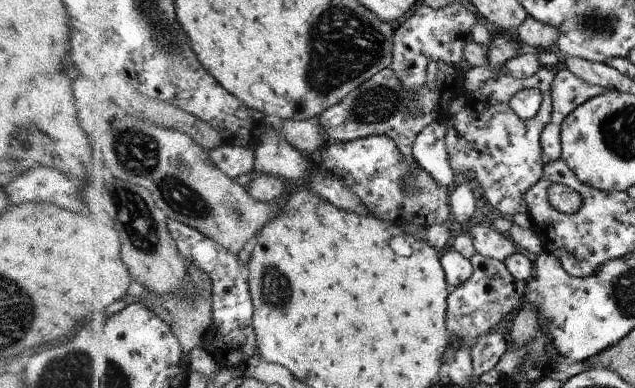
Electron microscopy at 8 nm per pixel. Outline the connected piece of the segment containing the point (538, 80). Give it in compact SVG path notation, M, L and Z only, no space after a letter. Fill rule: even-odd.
M543 69L537 71L531 78L519 80L507 74L497 74L491 80L487 80L481 88L468 90L465 106L461 112L455 116L446 116L447 136L446 142L449 155L449 164L452 164L455 176L468 172L473 184L483 188L484 201L488 201L491 206L495 206L504 216L504 220L509 220L513 215L528 211L525 204L525 192L529 191L541 181L544 176L544 150L543 150L543 130L551 122L552 102L551 84L555 80L556 69ZM537 89L542 94L542 102L537 112L537 116L531 120L521 120L516 112L511 108L512 98L517 92L523 90Z

